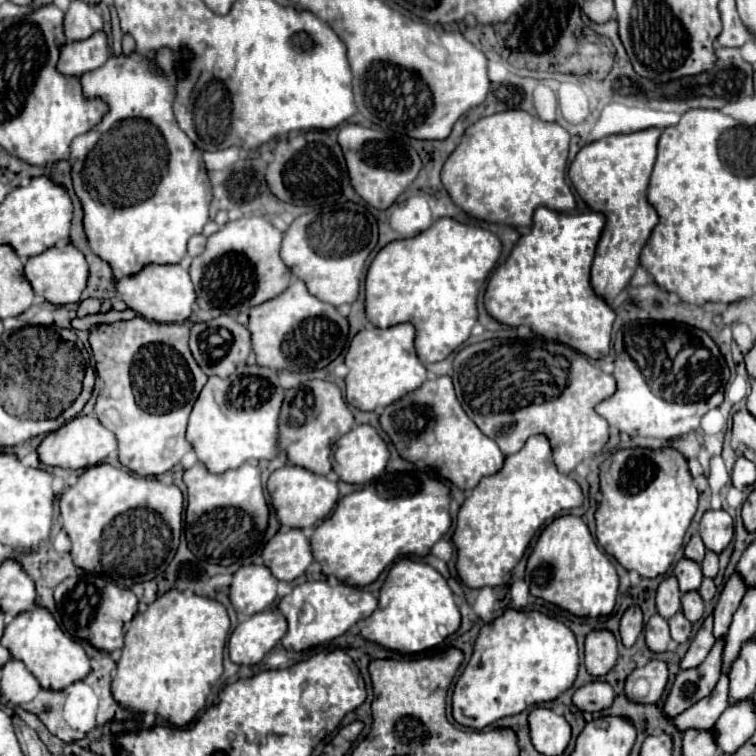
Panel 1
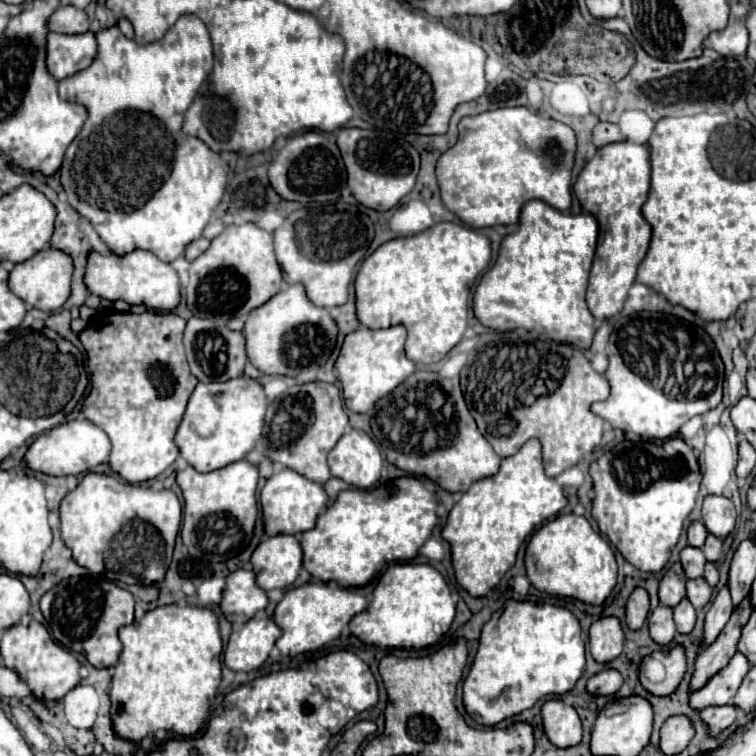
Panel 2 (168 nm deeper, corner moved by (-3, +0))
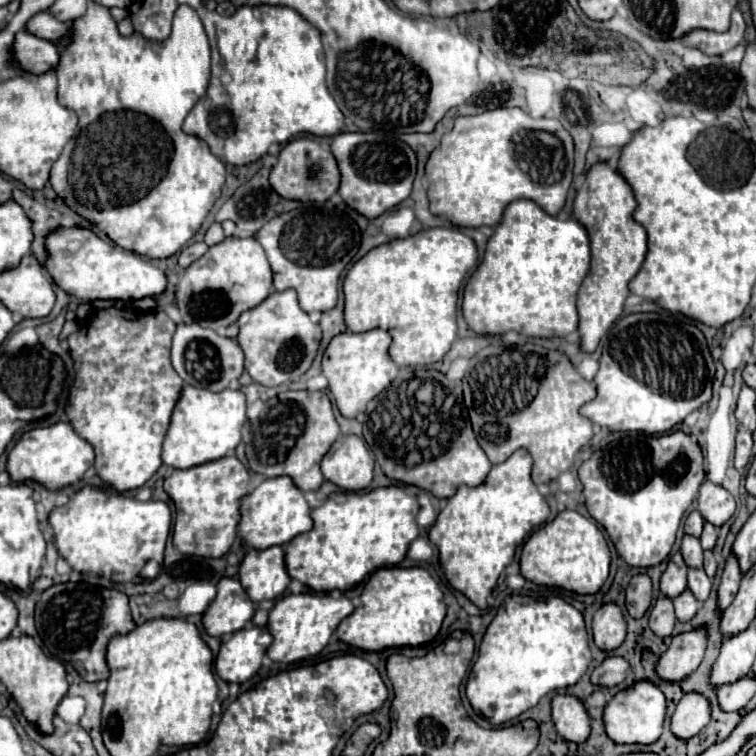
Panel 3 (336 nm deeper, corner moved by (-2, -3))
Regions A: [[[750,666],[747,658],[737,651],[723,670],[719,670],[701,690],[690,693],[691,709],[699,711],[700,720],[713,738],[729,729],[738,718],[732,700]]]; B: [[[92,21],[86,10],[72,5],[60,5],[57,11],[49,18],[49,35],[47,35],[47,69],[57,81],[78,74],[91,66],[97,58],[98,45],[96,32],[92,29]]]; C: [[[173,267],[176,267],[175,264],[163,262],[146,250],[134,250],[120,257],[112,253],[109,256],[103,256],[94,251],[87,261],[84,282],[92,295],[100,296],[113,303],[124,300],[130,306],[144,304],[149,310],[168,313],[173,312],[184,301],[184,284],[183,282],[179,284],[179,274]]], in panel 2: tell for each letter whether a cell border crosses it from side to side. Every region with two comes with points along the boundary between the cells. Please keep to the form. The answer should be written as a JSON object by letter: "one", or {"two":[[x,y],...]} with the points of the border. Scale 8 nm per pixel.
{"A":{"two":[[731,705],[708,705],[699,711]]},"B":{"two":[[91,29],[83,33],[73,34],[50,31]]},"C":"one"}

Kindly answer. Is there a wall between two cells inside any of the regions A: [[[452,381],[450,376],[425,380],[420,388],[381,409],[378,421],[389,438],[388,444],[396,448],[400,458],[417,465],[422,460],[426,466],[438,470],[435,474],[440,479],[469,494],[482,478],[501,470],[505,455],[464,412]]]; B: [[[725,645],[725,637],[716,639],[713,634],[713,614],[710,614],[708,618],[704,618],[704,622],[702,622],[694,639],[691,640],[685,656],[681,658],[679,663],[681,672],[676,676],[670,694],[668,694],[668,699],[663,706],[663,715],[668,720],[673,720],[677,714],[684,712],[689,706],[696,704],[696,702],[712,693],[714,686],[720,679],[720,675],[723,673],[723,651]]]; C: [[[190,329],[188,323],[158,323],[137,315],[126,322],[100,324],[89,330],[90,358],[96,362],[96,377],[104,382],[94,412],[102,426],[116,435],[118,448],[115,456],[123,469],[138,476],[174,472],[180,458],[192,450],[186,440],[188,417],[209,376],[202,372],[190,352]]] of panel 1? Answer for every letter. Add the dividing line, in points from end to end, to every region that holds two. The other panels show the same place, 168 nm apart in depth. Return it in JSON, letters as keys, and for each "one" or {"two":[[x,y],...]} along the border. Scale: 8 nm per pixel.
{"A":"one","B":{"two":[[716,639],[705,657],[697,665],[681,670]]},"C":"one"}

